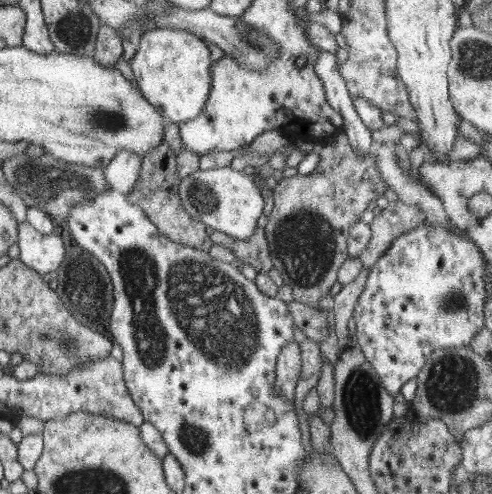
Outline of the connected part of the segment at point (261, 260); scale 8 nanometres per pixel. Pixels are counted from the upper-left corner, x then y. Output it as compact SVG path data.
M263 184L263 196L266 197L266 210L263 211L263 220L259 221L258 230L247 240L239 240L226 233L214 231L211 240L229 247L237 255L238 260L251 264L257 271L271 272L275 268L274 257L271 256L270 240L267 240L266 220L274 207L272 190Z

